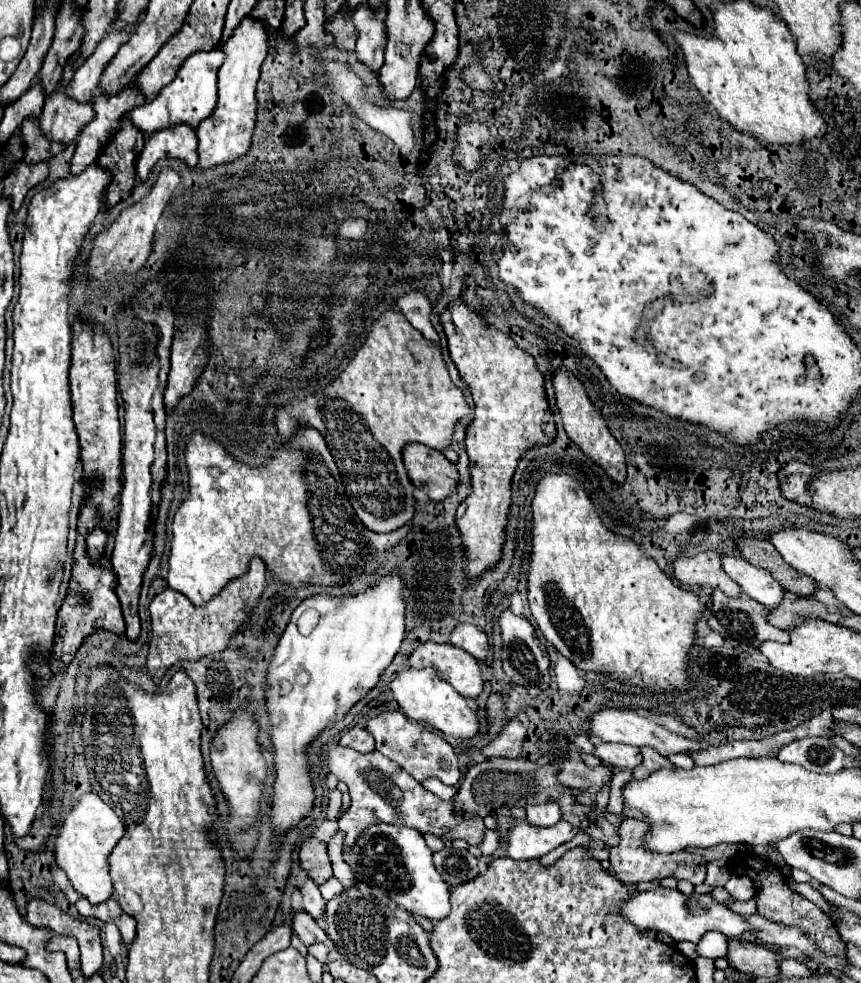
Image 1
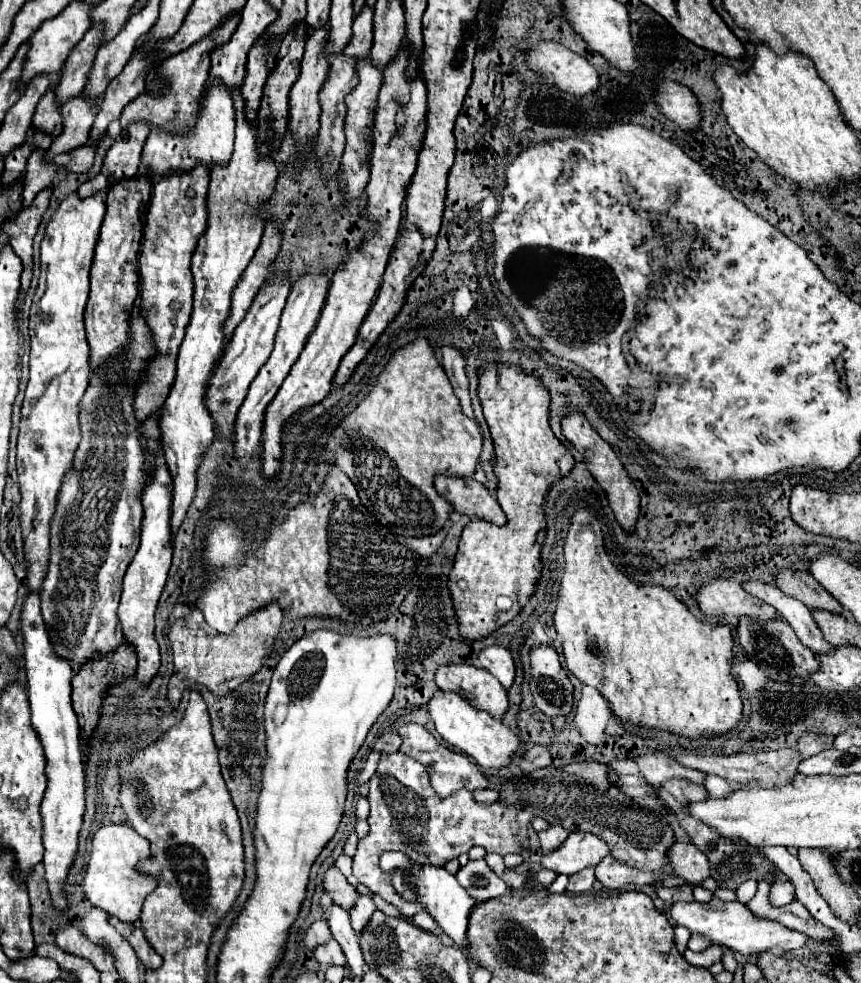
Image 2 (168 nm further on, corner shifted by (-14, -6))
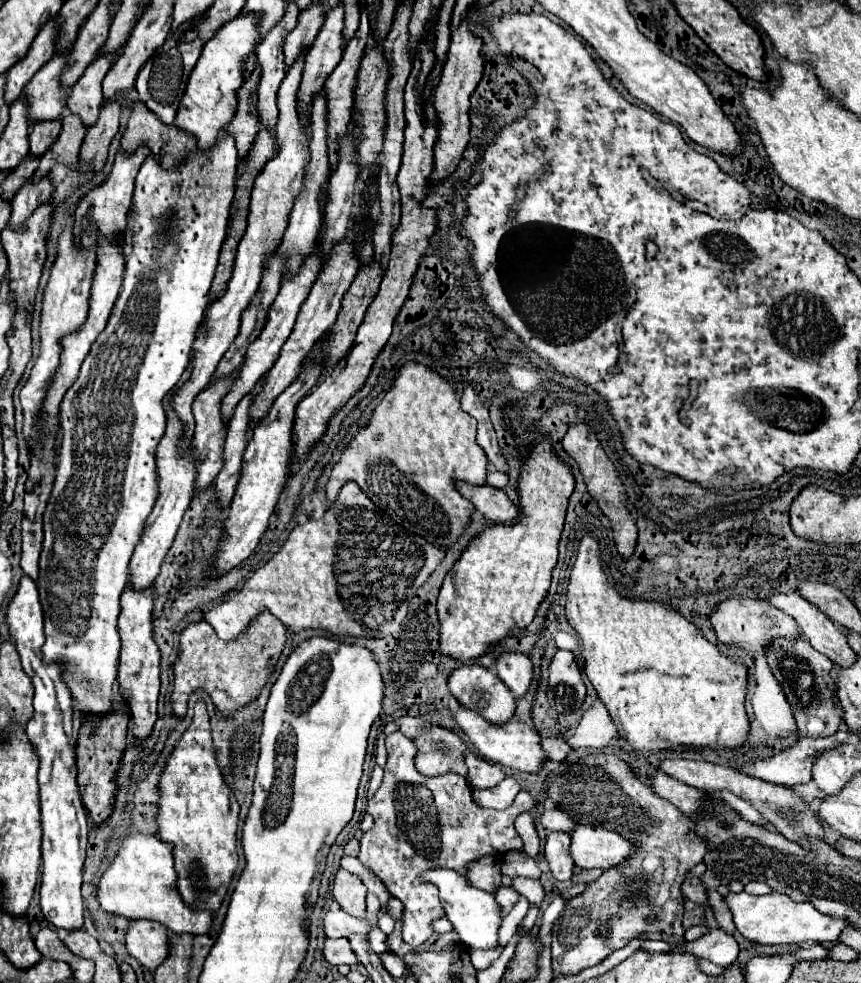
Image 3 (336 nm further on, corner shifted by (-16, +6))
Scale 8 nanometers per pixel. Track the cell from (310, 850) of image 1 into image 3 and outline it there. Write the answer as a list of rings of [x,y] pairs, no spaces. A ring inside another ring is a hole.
[[[340,868],[334,878],[332,894],[346,914],[352,914],[356,918],[364,916],[364,912],[366,912],[366,886],[362,884],[362,880],[358,876]]]

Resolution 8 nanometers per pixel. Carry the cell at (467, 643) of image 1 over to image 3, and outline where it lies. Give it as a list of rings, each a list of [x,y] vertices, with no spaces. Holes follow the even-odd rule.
[[[500,652],[496,658],[496,672],[510,692],[520,698],[526,694],[532,680],[532,662],[520,652]]]

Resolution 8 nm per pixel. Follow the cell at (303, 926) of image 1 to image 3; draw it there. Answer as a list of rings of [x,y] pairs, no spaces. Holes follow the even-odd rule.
[[[326,938],[324,940],[324,958],[334,966],[340,966],[340,964],[352,966],[358,962],[356,956],[352,954],[352,948],[346,938],[338,938],[338,940]]]

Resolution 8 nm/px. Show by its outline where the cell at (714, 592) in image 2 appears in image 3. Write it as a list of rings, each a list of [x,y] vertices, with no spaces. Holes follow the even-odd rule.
[[[728,596],[724,602],[716,604],[714,612],[710,614],[710,622],[712,622],[712,626],[716,630],[716,638],[720,642],[730,644],[730,646],[736,644],[750,656],[754,656],[756,652],[764,654],[764,646],[778,636],[796,638],[796,634],[798,634],[798,626],[790,618],[790,614],[772,606],[770,600],[750,598],[750,596]]]

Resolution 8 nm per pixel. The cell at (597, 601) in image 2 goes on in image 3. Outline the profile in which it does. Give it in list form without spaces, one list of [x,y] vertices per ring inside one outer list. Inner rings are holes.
[[[590,534],[580,540],[578,558],[570,574],[566,618],[580,638],[580,654],[588,680],[596,688],[602,702],[606,702],[620,736],[624,736],[630,742],[630,748],[638,750],[640,756],[670,748],[666,742],[722,748],[740,746],[746,740],[750,728],[744,710],[748,678],[746,666],[736,656],[724,654],[716,644],[710,644],[698,626],[670,604],[620,596],[604,574],[598,540]]]

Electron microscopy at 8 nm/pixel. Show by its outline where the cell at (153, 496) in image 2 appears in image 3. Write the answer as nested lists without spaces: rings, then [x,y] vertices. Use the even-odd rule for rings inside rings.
[[[128,584],[120,598],[120,618],[118,618],[118,632],[122,638],[122,650],[120,650],[120,668],[118,668],[118,680],[122,698],[130,704],[134,728],[132,734],[136,740],[142,740],[150,736],[152,726],[156,722],[156,702],[158,702],[158,690],[160,690],[160,648],[154,642],[154,630],[152,630],[152,594],[154,586],[148,586],[146,590],[134,590],[132,584]]]

